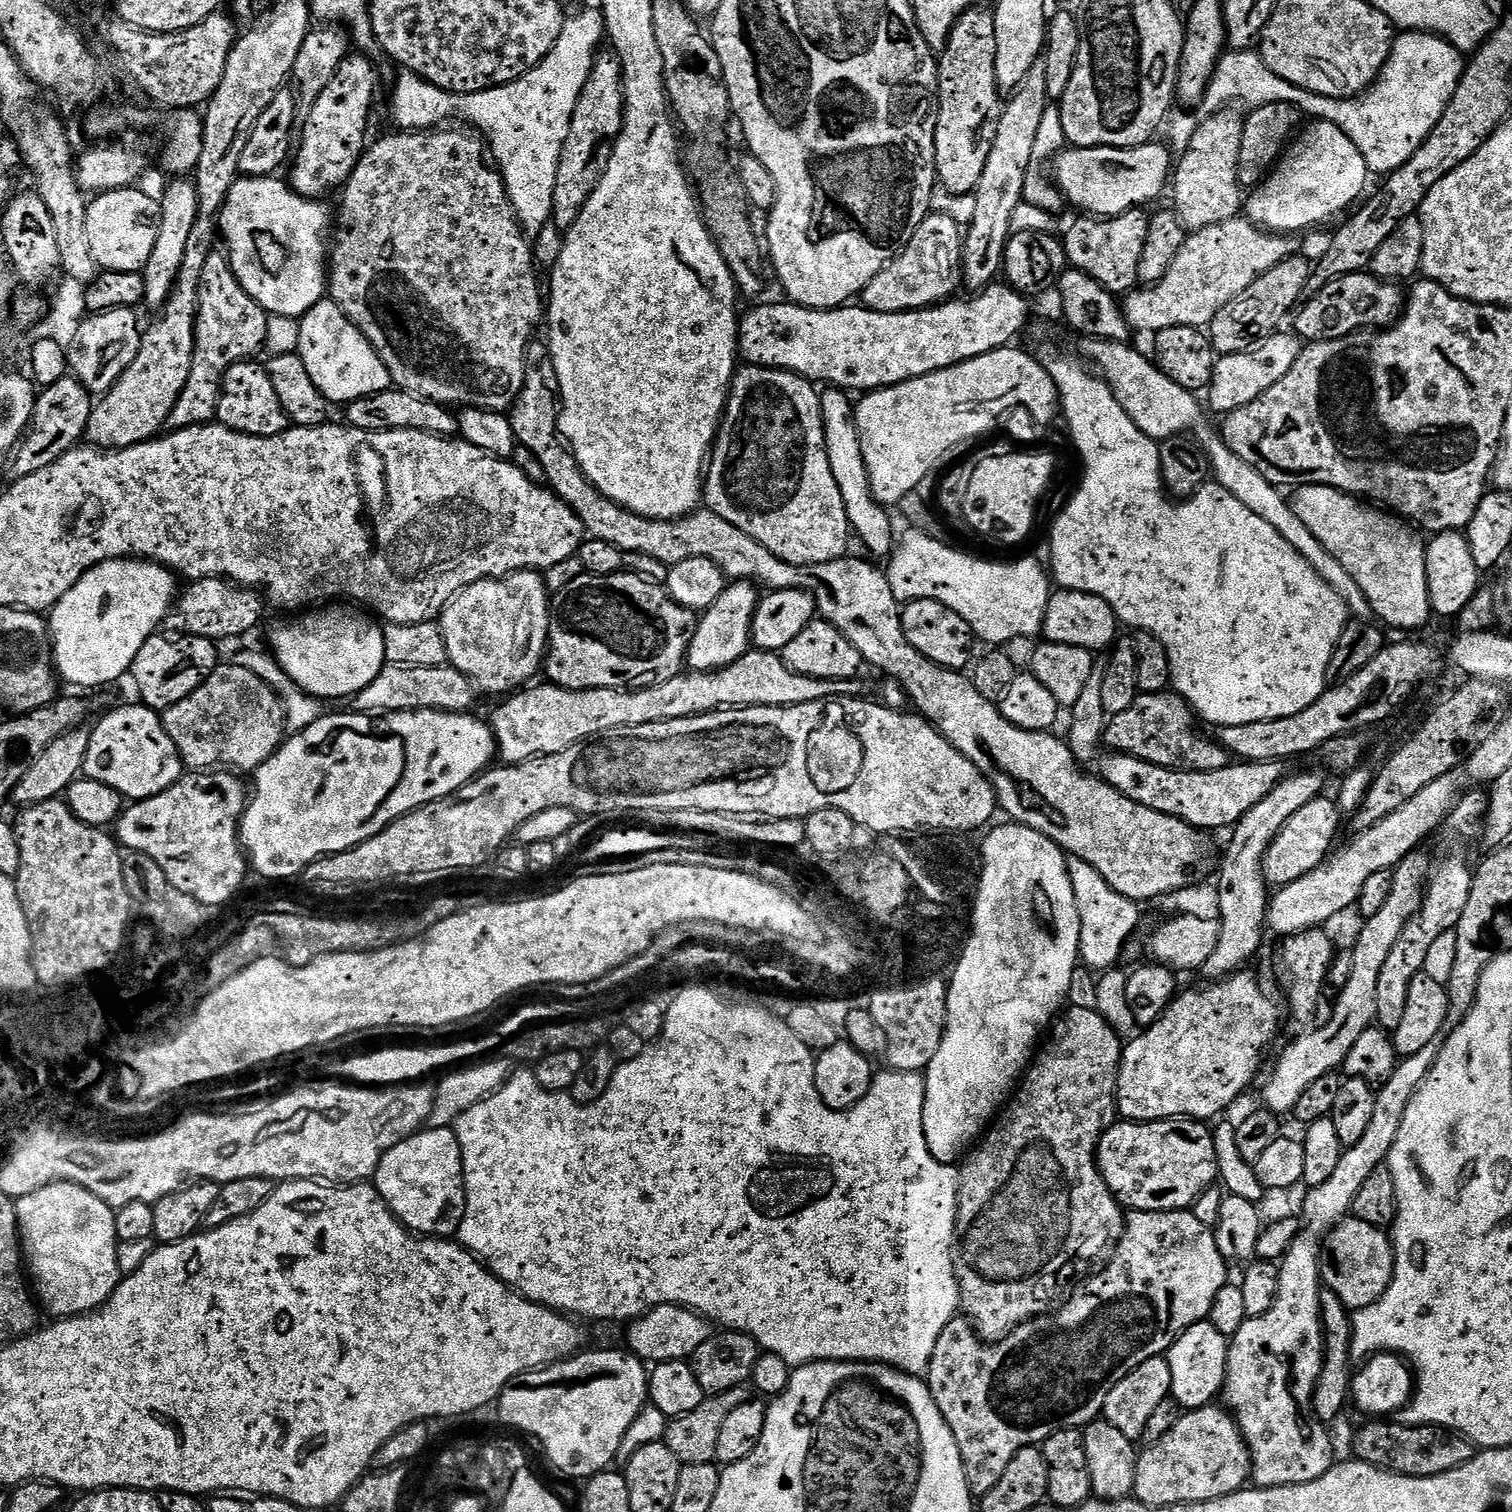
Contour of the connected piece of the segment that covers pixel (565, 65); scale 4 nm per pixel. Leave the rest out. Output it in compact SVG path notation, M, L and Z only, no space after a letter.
M596 6L584 8L577 16L569 15L565 19L558 42L554 42L550 54L538 66L514 82L481 92L453 94L413 72L401 71L392 92L392 120L400 130L432 130L443 125L447 116L457 116L460 119L457 121L479 128L494 149L520 227L535 238L543 228L549 227L558 162L570 134L574 106L578 106L578 94L582 94L582 86L590 78L590 70L601 51L600 39L603 41L605 36L604 13Z

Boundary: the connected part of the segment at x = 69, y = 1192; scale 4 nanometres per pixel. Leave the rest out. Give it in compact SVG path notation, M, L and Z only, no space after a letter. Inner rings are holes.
M58 1180L55 1184L47 1184L42 1190L34 1190L34 1194L19 1197L16 1200L16 1217L20 1223L22 1252L31 1279L40 1283L39 1303L43 1307L45 1304L53 1312L53 1317L87 1316L112 1297L122 1279L118 1266L116 1213L110 1205L102 1202L102 1198L80 1184Z

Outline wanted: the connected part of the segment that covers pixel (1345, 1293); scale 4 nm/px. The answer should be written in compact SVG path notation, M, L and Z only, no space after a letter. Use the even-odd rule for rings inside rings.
M1345 1218L1322 1241L1320 1279L1323 1287L1338 1294L1349 1310L1378 1302L1378 1298L1382 1298L1390 1286L1395 1265L1396 1255L1389 1233L1383 1228L1370 1226L1370 1222Z

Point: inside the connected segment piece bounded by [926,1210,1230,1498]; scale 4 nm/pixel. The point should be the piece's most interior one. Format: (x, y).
(1053, 1372)

